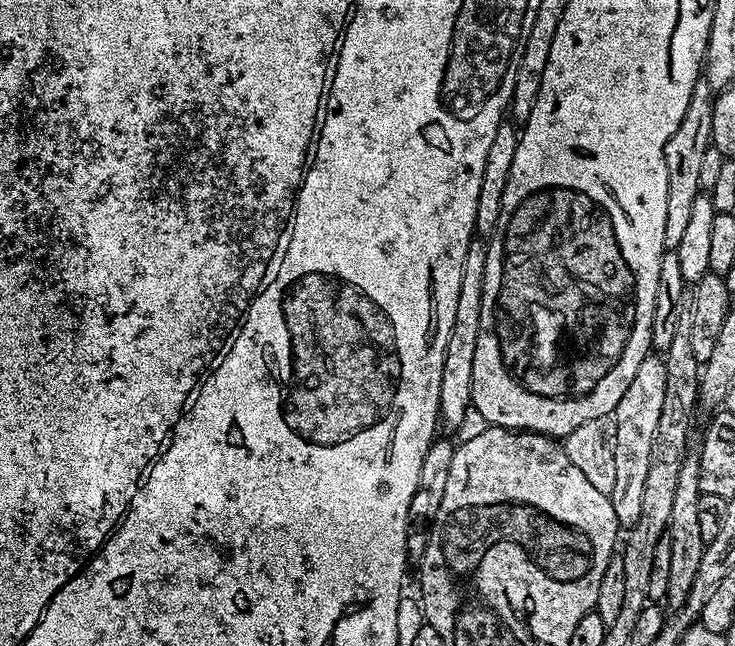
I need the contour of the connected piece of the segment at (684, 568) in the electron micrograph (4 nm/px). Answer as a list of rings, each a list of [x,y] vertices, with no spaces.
[[[690,450],[684,455],[682,470],[678,470],[678,491],[674,494],[674,503],[670,513],[667,536],[670,538],[670,582],[666,604],[669,609],[681,608],[686,602],[690,586],[698,575],[698,566],[702,562],[704,553],[704,539],[700,533],[700,520],[698,518],[698,498],[700,491],[700,454],[699,451]]]

